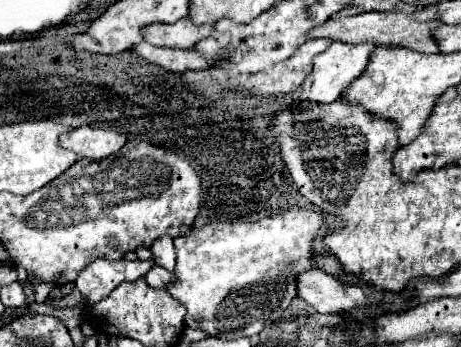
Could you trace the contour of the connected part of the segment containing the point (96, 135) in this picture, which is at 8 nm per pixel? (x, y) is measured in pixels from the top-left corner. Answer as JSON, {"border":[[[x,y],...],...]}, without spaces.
{"border":[[[79,127],[59,137],[59,145],[63,149],[69,149],[77,157],[87,159],[105,159],[111,153],[117,153],[125,141],[127,141],[125,135],[113,129],[99,129],[99,127]]]}

